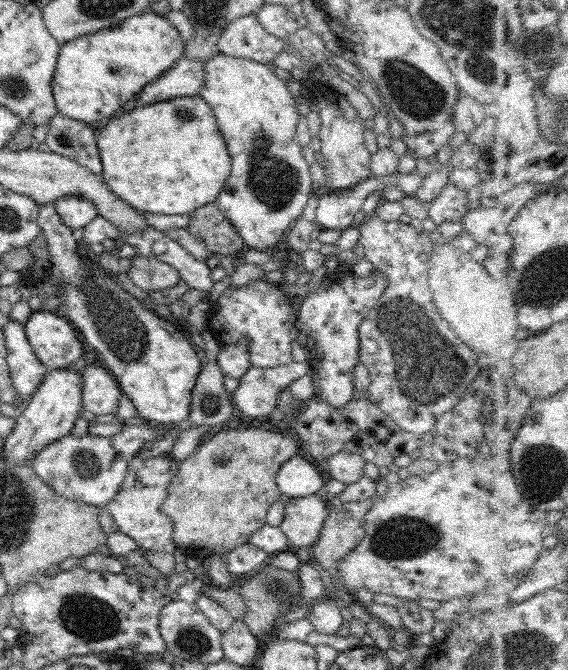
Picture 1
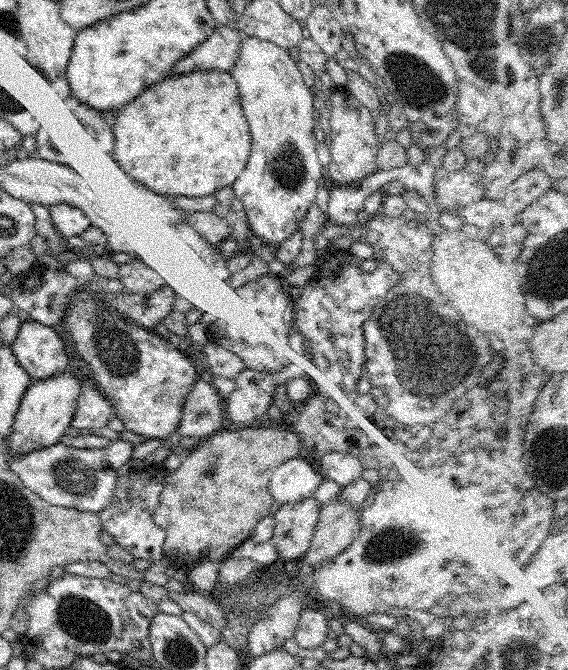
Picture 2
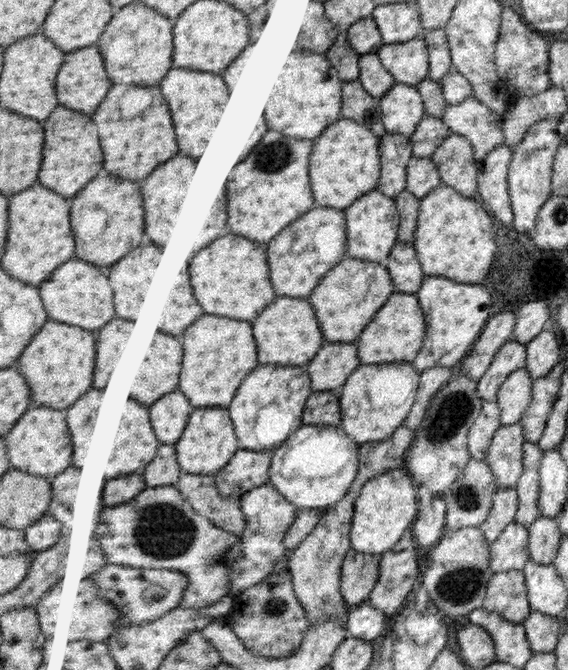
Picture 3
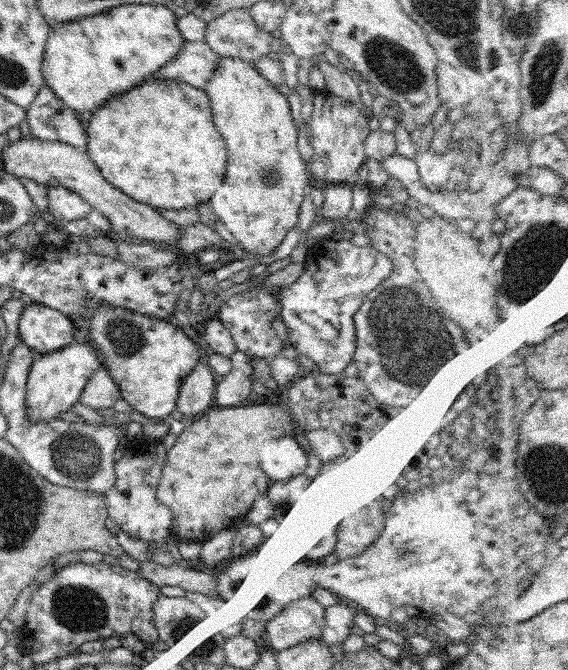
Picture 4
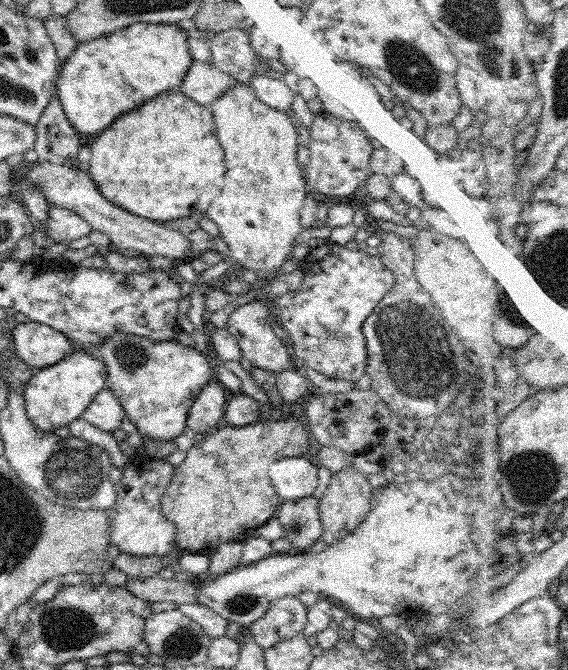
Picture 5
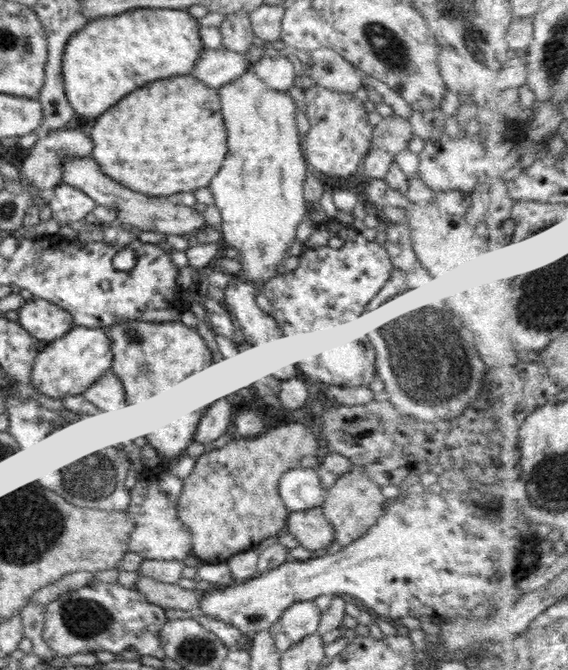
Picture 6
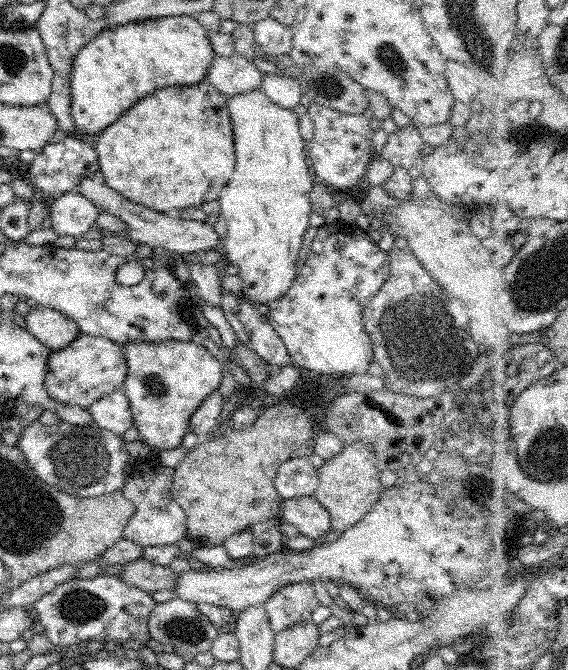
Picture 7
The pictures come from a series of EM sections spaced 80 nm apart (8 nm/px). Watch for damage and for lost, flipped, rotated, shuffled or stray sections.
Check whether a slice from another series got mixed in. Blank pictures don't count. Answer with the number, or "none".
3

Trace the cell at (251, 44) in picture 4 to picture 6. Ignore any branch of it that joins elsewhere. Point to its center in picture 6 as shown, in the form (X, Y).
(237, 32)

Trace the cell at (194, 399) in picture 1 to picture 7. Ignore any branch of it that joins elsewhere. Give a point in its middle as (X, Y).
(202, 422)

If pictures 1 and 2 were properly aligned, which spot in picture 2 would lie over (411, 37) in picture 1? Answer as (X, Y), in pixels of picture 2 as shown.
(416, 32)

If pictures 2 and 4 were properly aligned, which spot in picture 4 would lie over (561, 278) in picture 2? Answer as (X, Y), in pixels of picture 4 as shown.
(538, 277)

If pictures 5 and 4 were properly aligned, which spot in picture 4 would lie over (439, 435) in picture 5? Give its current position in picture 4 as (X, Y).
(455, 438)

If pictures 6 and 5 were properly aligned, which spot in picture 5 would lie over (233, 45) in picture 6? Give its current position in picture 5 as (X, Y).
(229, 62)

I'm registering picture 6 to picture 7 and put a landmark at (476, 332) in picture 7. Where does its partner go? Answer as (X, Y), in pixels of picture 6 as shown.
(482, 346)

